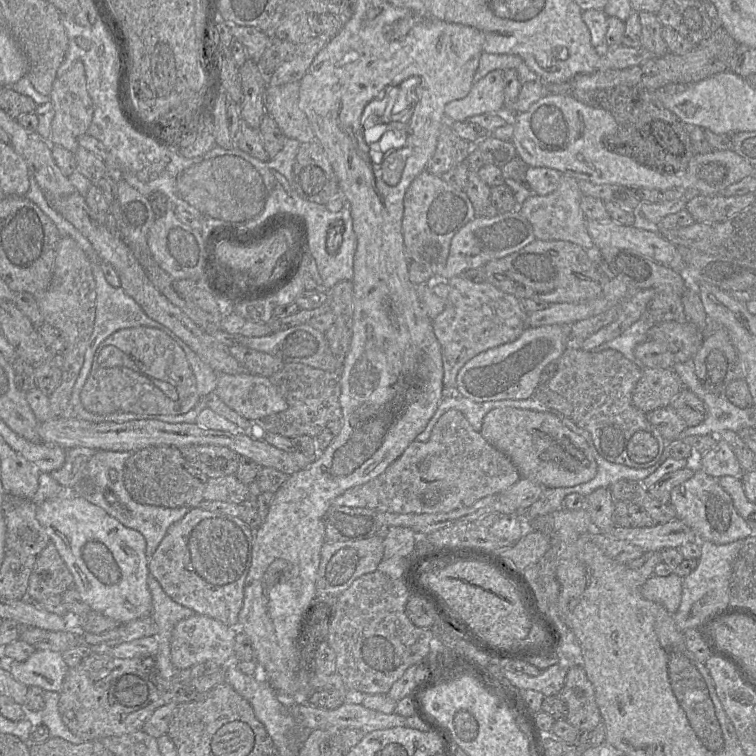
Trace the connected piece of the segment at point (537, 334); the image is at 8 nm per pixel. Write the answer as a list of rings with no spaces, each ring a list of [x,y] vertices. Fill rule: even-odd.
[[[570,325],[528,326],[516,340],[479,353],[459,370],[456,378],[458,392],[476,402],[531,397],[540,383],[542,370],[557,360],[567,348]]]

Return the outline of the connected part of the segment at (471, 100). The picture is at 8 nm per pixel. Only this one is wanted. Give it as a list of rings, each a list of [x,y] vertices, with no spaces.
[[[494,70],[473,84],[466,97],[449,102],[444,108],[449,122],[465,122],[484,113],[504,113],[504,70]]]

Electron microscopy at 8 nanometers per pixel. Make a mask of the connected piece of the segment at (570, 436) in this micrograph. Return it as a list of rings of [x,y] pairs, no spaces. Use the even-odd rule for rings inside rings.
[[[513,407],[495,408],[485,415],[480,433],[511,460],[520,478],[542,487],[576,486],[592,480],[597,473],[596,461],[584,438],[551,413]]]

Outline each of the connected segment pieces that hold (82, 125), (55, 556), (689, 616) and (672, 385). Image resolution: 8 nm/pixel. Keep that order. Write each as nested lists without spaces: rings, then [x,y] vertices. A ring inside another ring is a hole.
[[[76,60],[66,73],[56,77],[49,96],[55,111],[49,143],[74,152],[79,147],[78,138],[87,133],[94,114],[94,104],[87,91],[85,69],[81,60]]]
[[[49,543],[36,559],[29,578],[27,598],[34,603],[62,595],[74,586],[74,578],[53,543]]]
[[[743,540],[728,544],[700,541],[701,555],[697,567],[689,575],[682,578],[681,603],[673,615],[674,622],[681,631],[696,628],[707,616],[729,604],[732,566],[742,545]]]
[[[643,368],[633,393],[632,403],[644,413],[667,407],[683,389],[672,369]]]

